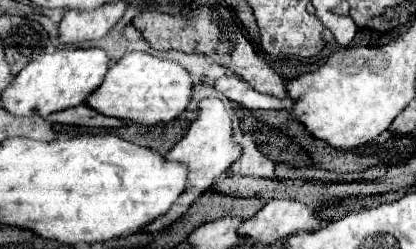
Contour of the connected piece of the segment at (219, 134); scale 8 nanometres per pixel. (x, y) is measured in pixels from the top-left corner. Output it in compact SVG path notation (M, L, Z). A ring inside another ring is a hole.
M208 97L208 99L202 99L200 101L200 107L198 107L198 117L192 121L188 133L172 147L172 151L166 155L166 159L170 161L182 161L188 165L190 173L188 173L188 185L186 185L186 191L180 195L180 199L172 205L172 209L168 211L168 215L162 215L158 219L154 219L146 231L154 233L154 231L162 231L164 227L168 227L170 223L174 223L176 219L180 219L188 207L202 195L206 193L218 177L222 177L224 173L228 173L228 169L232 167L232 163L242 155L242 145L234 141L232 137L232 115L230 111L226 109L224 101L222 99L216 99L216 97Z

